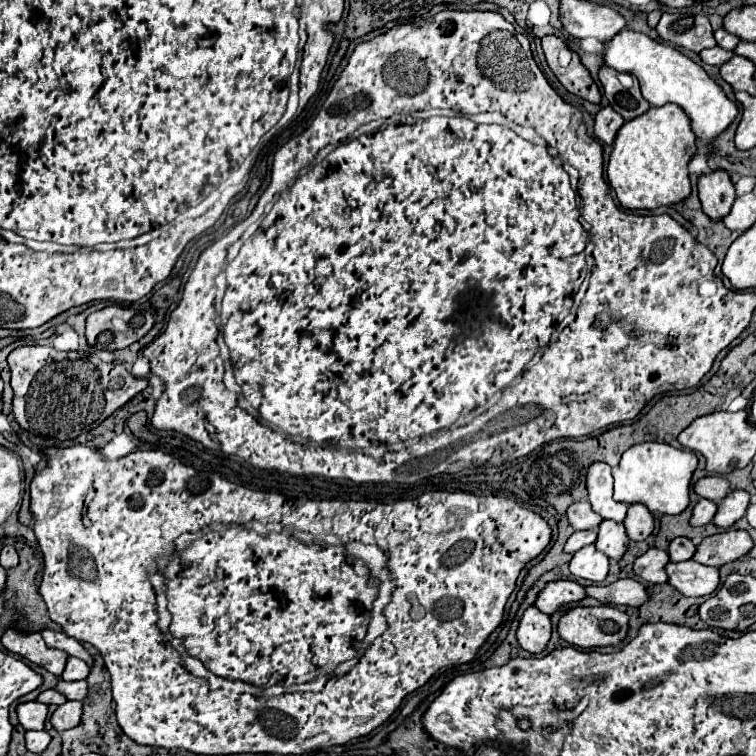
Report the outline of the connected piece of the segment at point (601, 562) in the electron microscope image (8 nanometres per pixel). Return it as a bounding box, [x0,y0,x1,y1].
[570,545,610,583]

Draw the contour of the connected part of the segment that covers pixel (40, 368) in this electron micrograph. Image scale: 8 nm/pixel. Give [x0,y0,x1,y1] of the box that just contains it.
[8,345,148,439]

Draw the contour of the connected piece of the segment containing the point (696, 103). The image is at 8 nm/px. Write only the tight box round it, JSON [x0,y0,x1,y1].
[604,29,738,157]

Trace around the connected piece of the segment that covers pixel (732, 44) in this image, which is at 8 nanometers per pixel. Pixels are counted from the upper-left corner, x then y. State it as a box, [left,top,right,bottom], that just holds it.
[714,29,740,51]

